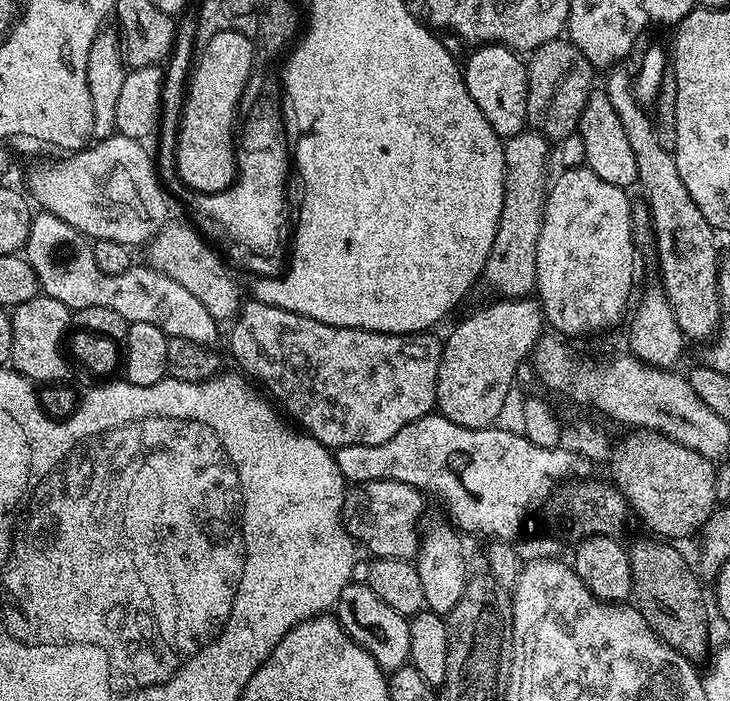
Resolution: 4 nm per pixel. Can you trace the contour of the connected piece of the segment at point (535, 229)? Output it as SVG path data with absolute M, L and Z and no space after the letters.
M525 130L504 140L504 197L502 214L498 218L498 234L494 234L494 246L490 246L488 261L484 267L483 283L497 288L504 298L524 298L536 286L536 259L538 238L544 221L544 204L548 200L550 175L548 176L548 148L550 141L535 130Z

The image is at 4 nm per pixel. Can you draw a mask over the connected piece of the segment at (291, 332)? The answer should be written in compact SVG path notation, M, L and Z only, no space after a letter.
M253 299L241 303L230 327L232 333L228 336L228 344L232 347L237 366L241 368L237 369L257 385L265 384L269 392L267 395L285 413L288 411L287 415L303 431L325 444L329 450L346 446L378 446L382 442L390 442L390 438L394 438L402 426L422 419L436 408L438 366L442 351L441 337L432 336L436 334L399 336L389 332L330 326L326 322L314 322L314 318L282 310L278 306L266 306Z

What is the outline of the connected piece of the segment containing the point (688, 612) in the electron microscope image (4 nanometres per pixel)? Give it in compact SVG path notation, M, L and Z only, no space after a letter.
M645 537L628 548L635 607L665 645L679 655L698 662L710 650L708 610L700 582L694 577L683 554L676 549L679 547L664 540Z

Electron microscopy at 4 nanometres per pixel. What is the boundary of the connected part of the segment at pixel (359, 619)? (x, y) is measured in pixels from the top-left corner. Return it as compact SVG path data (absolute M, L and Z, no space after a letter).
M353 582L346 586L346 590L342 590L334 615L353 642L362 646L362 650L366 650L385 673L391 674L409 663L409 617L398 614L394 606L386 606L386 602L382 602L382 598L378 598L378 594L374 594L374 590L370 590L366 582Z

